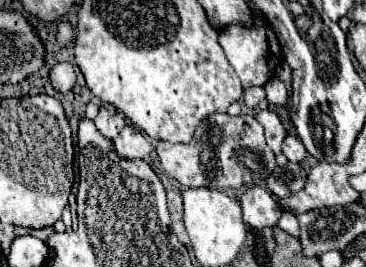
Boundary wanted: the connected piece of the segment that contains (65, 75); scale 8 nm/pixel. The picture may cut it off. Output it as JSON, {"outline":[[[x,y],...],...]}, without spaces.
{"outline":[[[57,63],[51,69],[51,83],[59,93],[69,93],[75,85],[75,71],[69,63]]]}

